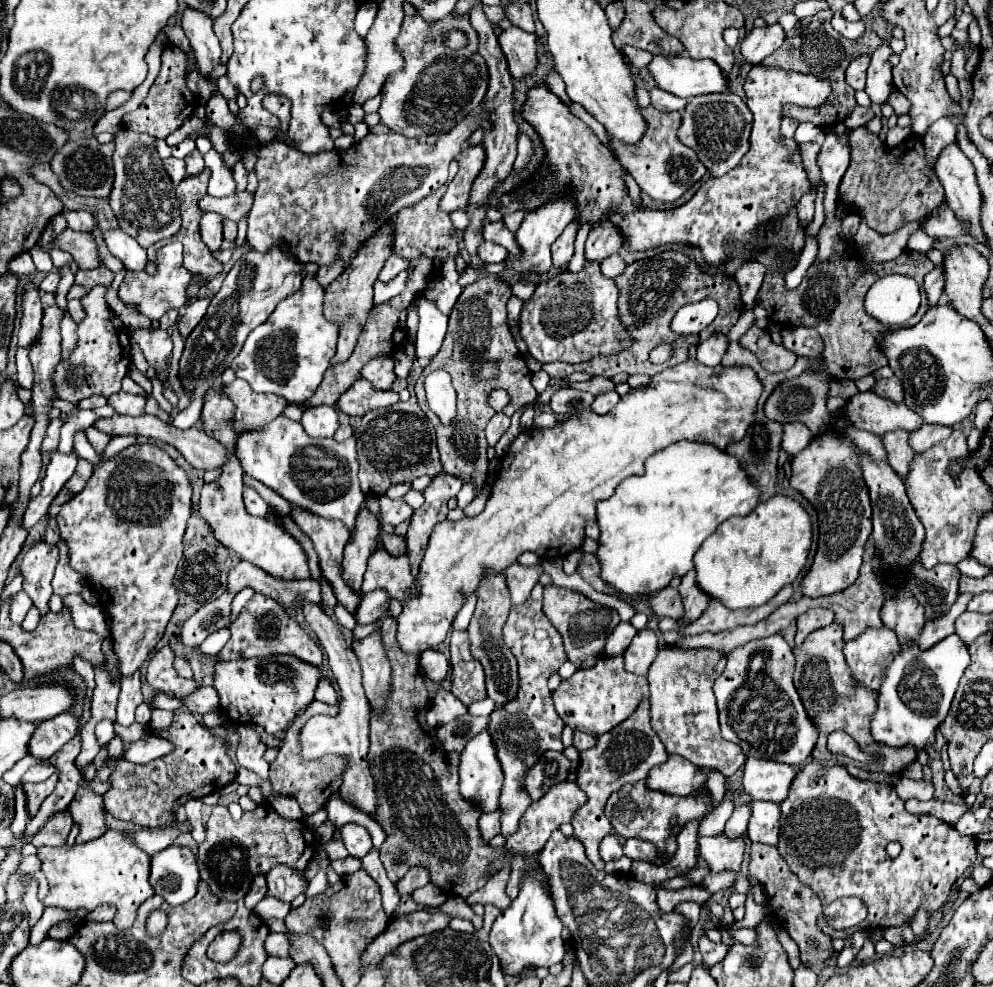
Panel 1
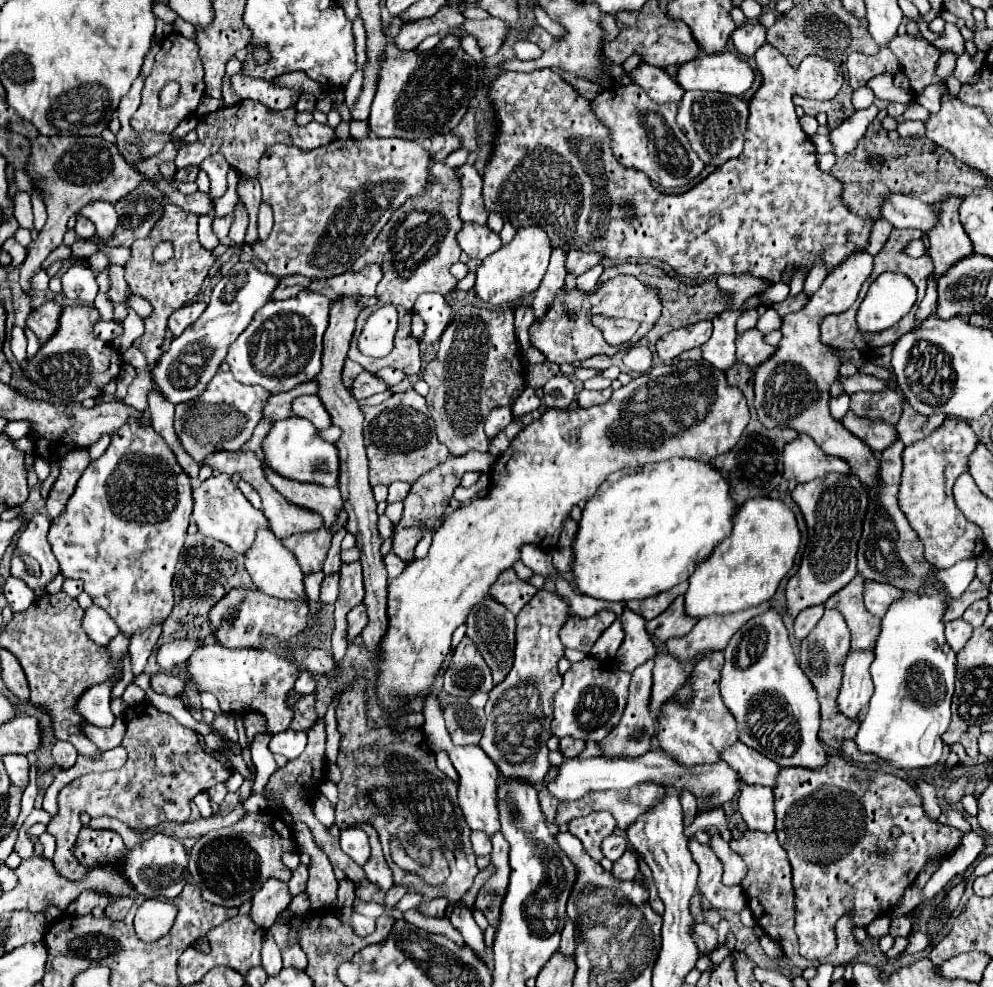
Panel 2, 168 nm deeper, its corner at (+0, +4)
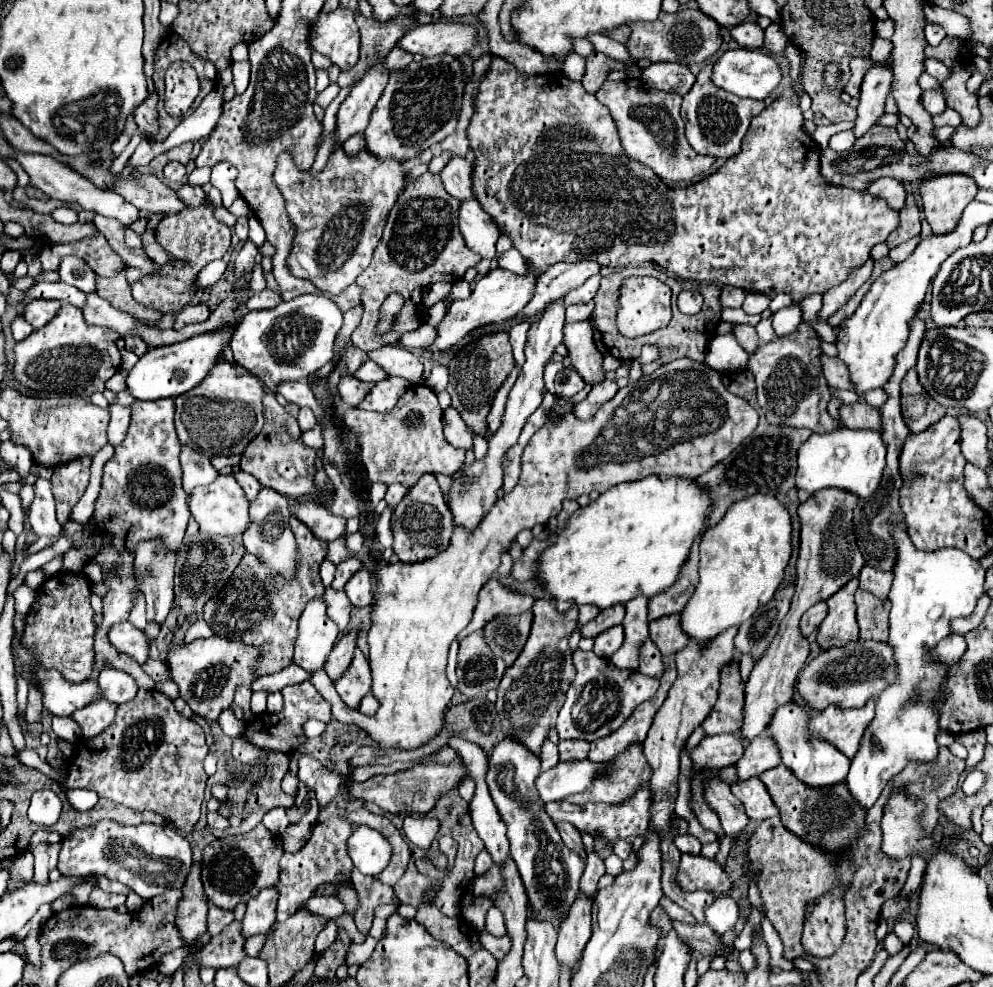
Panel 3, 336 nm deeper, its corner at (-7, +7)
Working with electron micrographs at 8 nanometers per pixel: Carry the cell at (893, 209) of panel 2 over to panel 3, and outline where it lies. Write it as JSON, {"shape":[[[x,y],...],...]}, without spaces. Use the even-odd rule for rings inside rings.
{"shape":[[[883,178],[883,180],[875,180],[867,192],[871,192],[873,196],[883,198],[891,210],[901,212],[905,202],[907,202],[907,190],[899,180],[891,180],[891,178]]]}

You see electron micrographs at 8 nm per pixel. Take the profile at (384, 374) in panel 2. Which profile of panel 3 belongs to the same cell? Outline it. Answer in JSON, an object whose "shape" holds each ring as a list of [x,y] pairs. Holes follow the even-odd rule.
{"shape":[[[365,362],[361,368],[359,368],[359,372],[355,372],[355,378],[359,378],[359,380],[365,380],[365,382],[379,382],[379,380],[385,380],[385,378],[389,378],[389,374],[379,366],[379,364],[375,364],[375,362]]]}

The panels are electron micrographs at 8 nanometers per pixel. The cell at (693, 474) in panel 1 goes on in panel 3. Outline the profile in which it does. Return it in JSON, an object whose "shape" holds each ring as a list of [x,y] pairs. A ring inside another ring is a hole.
{"shape":[[[647,476],[639,482],[617,484],[569,518],[557,542],[539,556],[537,580],[545,584],[547,592],[557,600],[559,612],[569,610],[571,604],[595,604],[603,610],[625,604],[635,596],[655,596],[675,584],[691,554],[693,542],[709,530],[703,528],[703,524],[707,524],[707,516],[711,516],[711,504],[713,500],[707,500],[707,496],[695,488],[695,480],[679,480],[679,476],[669,476],[667,480]]]}

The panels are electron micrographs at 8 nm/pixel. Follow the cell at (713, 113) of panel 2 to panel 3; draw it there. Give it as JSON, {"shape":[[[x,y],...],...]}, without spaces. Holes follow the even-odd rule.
{"shape":[[[707,64],[693,88],[683,96],[683,104],[681,104],[681,114],[685,118],[685,132],[687,132],[687,140],[689,144],[699,152],[699,154],[709,154],[713,158],[731,158],[741,150],[741,142],[749,130],[749,124],[753,120],[753,116],[757,116],[761,110],[765,108],[763,100],[747,100],[747,98],[739,98],[731,92],[725,92],[721,88],[717,88],[711,82],[711,64]]]}

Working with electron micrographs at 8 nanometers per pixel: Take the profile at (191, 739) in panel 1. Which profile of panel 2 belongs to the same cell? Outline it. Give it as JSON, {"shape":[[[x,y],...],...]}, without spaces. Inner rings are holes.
{"shape":[[[142,701],[134,707],[128,707],[124,711],[126,721],[126,735],[122,739],[122,747],[128,751],[128,761],[124,767],[116,771],[104,771],[104,773],[90,773],[80,779],[74,779],[60,791],[58,799],[58,815],[48,823],[48,833],[56,839],[56,855],[54,855],[54,869],[66,877],[68,881],[76,883],[86,877],[88,869],[82,865],[74,855],[74,843],[82,824],[79,820],[80,811],[86,811],[90,817],[116,817],[122,823],[126,823],[130,829],[150,829],[156,827],[162,821],[176,821],[186,823],[190,817],[190,801],[200,793],[210,789],[216,783],[224,783],[230,777],[230,769],[216,757],[208,755],[200,743],[194,729],[182,727],[172,715],[158,711],[150,701]]]}

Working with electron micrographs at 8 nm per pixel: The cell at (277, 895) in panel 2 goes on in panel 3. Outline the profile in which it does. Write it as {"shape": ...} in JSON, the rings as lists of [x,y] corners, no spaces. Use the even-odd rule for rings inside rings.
{"shape":[[[275,886],[261,890],[255,898],[247,902],[247,912],[243,918],[243,936],[249,938],[253,934],[263,934],[275,922],[275,900],[279,894]]]}

